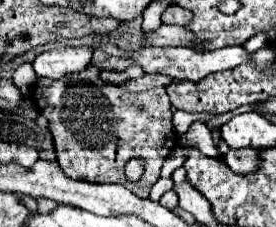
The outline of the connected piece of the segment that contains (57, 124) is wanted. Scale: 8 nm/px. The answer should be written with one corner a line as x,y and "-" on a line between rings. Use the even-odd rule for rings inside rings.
89,65
63,79
37,79
35,101
49,119
49,131
55,139
57,163
71,179
89,183
119,183
137,197
147,199
153,183
169,153
177,147
177,135
171,125
171,103
165,87
147,93
125,93
119,85
99,79
101,67
-
131,157
143,157
145,173
141,181
131,183
125,177
125,163

